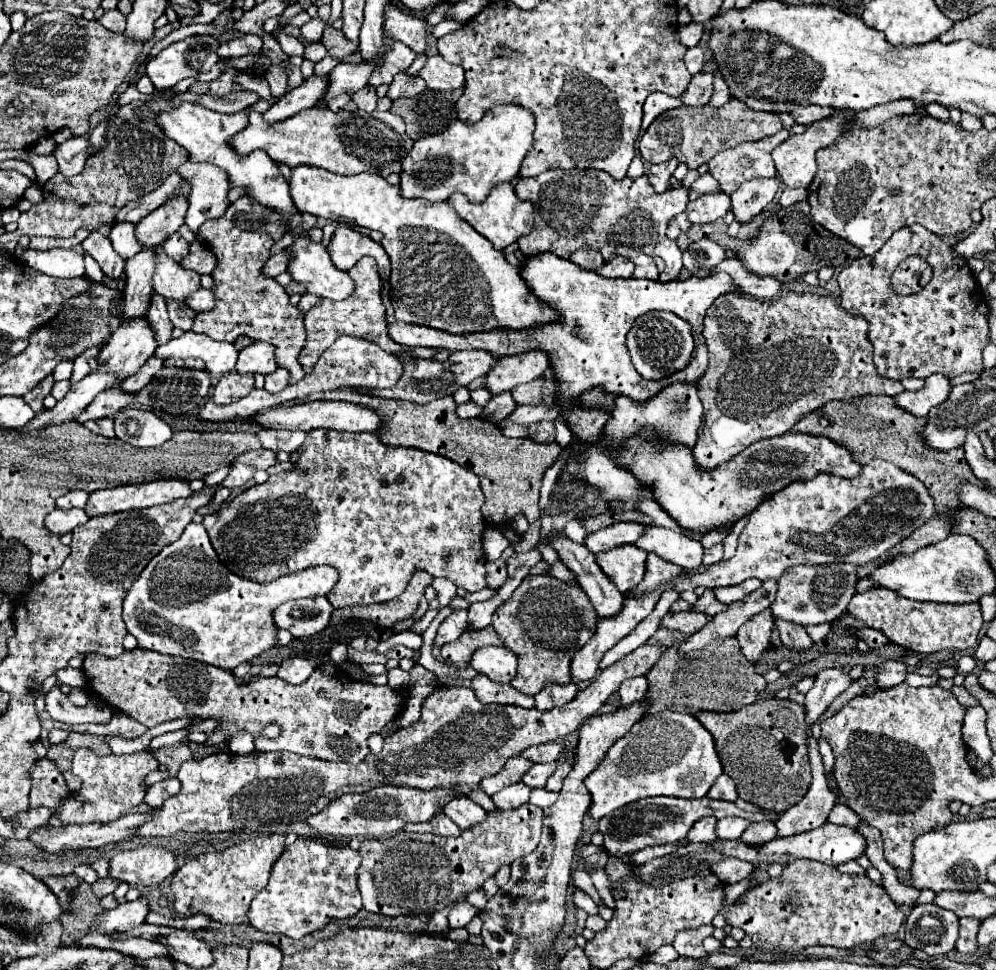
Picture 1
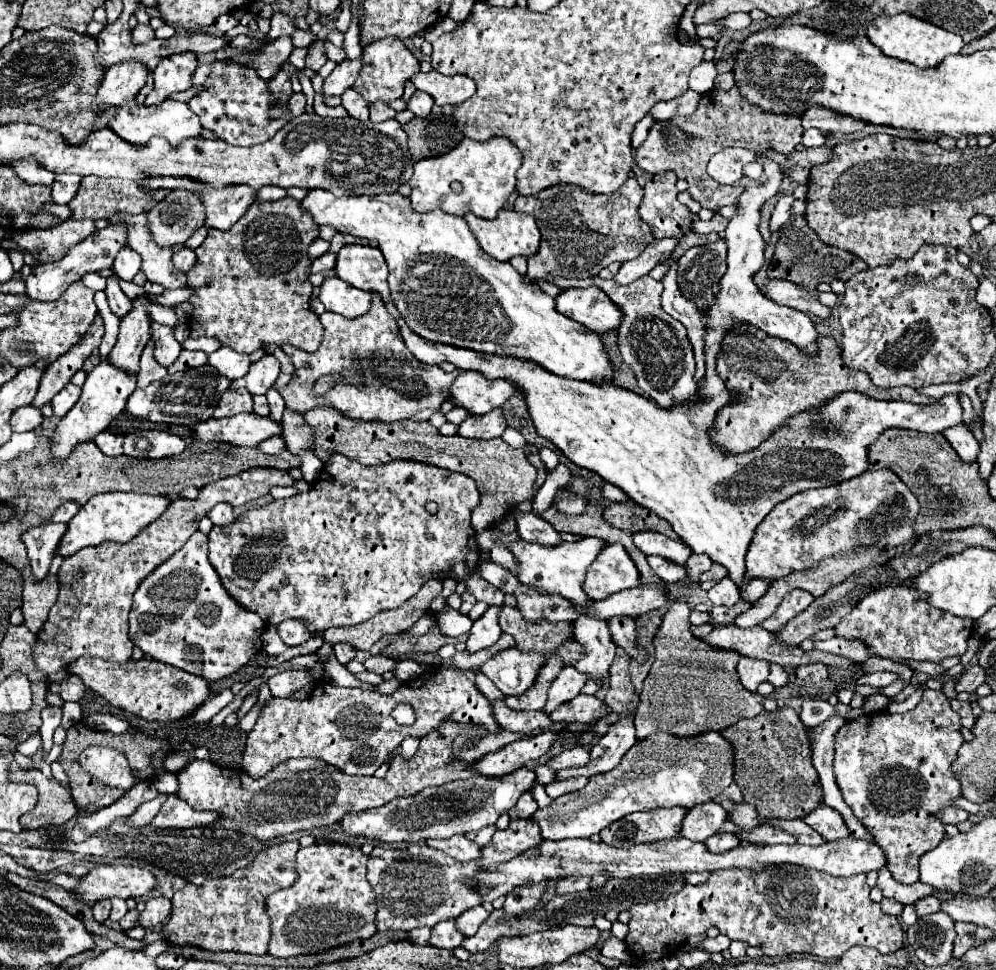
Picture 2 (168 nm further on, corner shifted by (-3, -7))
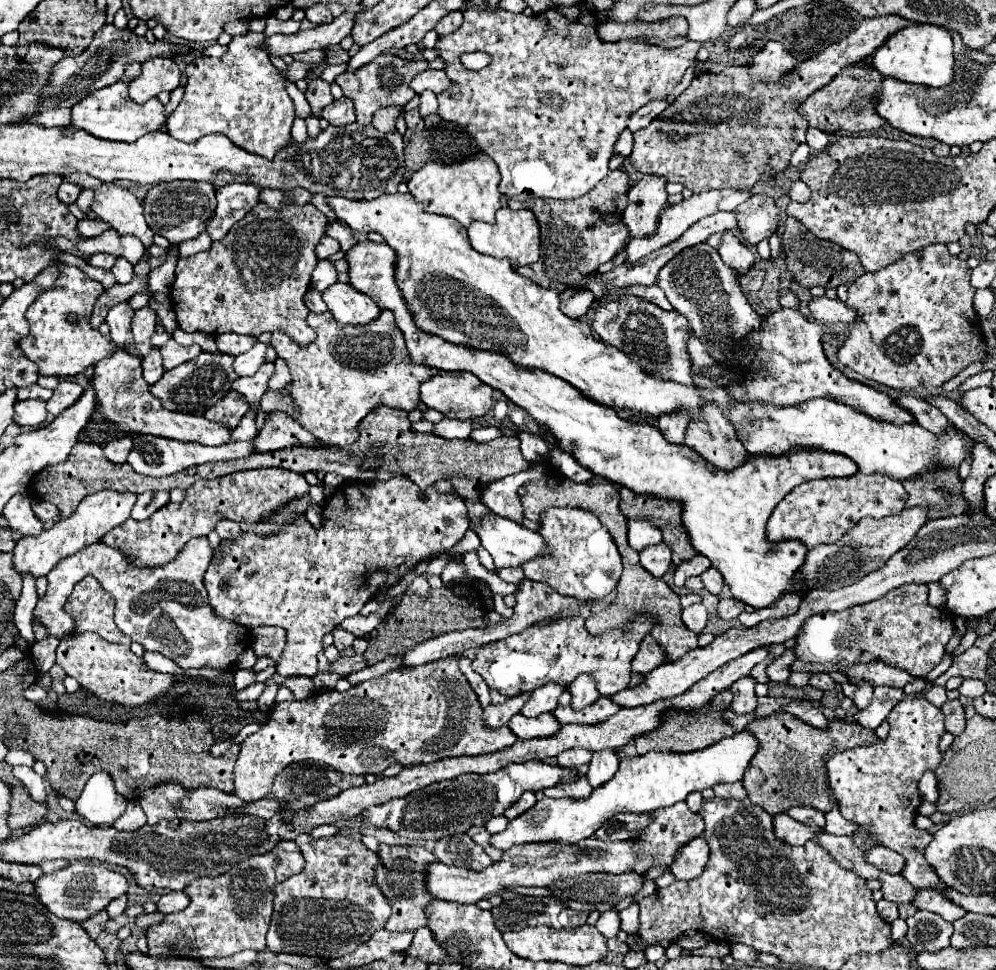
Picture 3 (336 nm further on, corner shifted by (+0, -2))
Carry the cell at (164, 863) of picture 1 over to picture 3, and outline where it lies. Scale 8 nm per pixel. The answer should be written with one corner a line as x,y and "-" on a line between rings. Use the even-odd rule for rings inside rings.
72,863
64,869
38,877
38,881
34,881
34,889
36,889
34,897
38,901
42,901
42,905
46,905
46,909
50,909
50,913
54,913
56,917
82,923
82,921
94,917
96,913
100,913
102,909
106,909
112,899
124,895
128,885
130,885
130,881
124,875
120,875
108,867

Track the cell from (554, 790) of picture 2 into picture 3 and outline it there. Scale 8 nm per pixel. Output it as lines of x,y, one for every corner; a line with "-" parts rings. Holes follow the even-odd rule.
580,777
578,781
574,783
568,783
568,785
556,785
556,787
550,787
544,791
546,797
568,797
568,799
586,799
588,795
592,793
592,787
588,783
586,777

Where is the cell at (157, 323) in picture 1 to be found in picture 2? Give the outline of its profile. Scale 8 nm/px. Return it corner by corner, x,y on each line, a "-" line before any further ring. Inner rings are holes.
153,322
151,330
153,330
153,342
155,342
155,360
163,366
171,366
177,360
179,352
183,350
173,336
173,328

